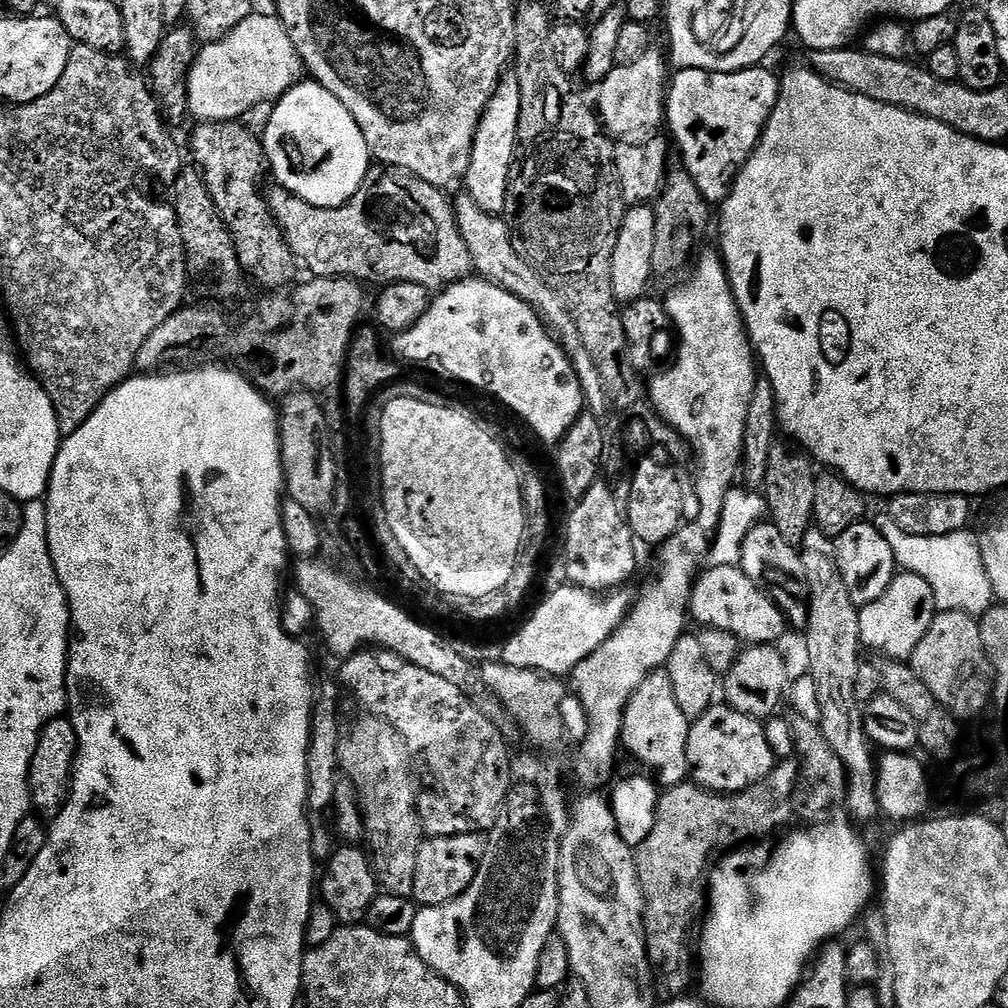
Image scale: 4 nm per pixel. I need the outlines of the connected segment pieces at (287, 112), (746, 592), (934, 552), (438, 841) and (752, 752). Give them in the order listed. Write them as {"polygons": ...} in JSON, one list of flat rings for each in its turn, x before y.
{"polygons":[[[301,82,275,101,272,117,262,131,262,143,267,167,276,175,275,183,285,188,292,195,323,208,337,208,346,203,360,189,370,167,370,153,366,146,366,138,358,126,358,122,320,84]],[[720,564,709,572,701,571,697,575,692,585,692,597,688,599,691,619,696,619,700,628,726,630,748,646,780,642,786,629,784,612,763,588,745,574,743,568,732,564]],[[887,514,875,517,874,523,882,538,890,542,897,565,903,571,918,574,918,578,926,578,939,611,958,610,979,618,987,608,992,607,994,597,990,578,986,578,986,566,982,562,982,550,975,531,965,530,941,536,906,534,906,530,902,530,902,526,895,524]],[[479,832,425,839,416,855,411,899,415,900,417,905,433,908,439,904,449,904,451,900,462,895,470,882,474,882,476,871,480,869,485,843,485,837]],[[723,702,713,703,696,720,691,721,686,742,686,762,691,783,710,792,731,794,741,792,754,782,766,778,778,761,766,742,761,721,753,716,738,714,738,710]]]}

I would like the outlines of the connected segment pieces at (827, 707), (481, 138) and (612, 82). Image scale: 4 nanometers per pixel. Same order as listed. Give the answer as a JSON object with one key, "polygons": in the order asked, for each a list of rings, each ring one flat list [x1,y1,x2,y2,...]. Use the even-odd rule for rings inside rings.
{"polygons":[[[817,526,809,528,803,542,798,545,798,558,806,571,808,620,804,634,807,671,817,687,817,699,821,706,819,726,826,742,847,770,848,786,844,806,848,808,849,819,855,823,870,822,879,818,881,810,876,792,876,758,872,756,873,749,865,734,862,706,854,698,855,675,862,662,859,607,850,601,850,594,842,581,833,537,826,535]],[[515,74,501,76,490,102,476,128,476,137,472,143,470,166,466,177,467,195,482,206,482,210,493,214,504,211,506,190,508,189,508,175,512,173,512,165,516,159,516,135,518,134,518,118,522,106,522,94]],[[650,46,629,64,617,64,604,80,599,81,600,97,594,100,594,104,605,133,613,141,644,144,657,135,660,124,662,128,666,120,666,85,670,80,668,68,670,64,665,53,663,56]]]}

